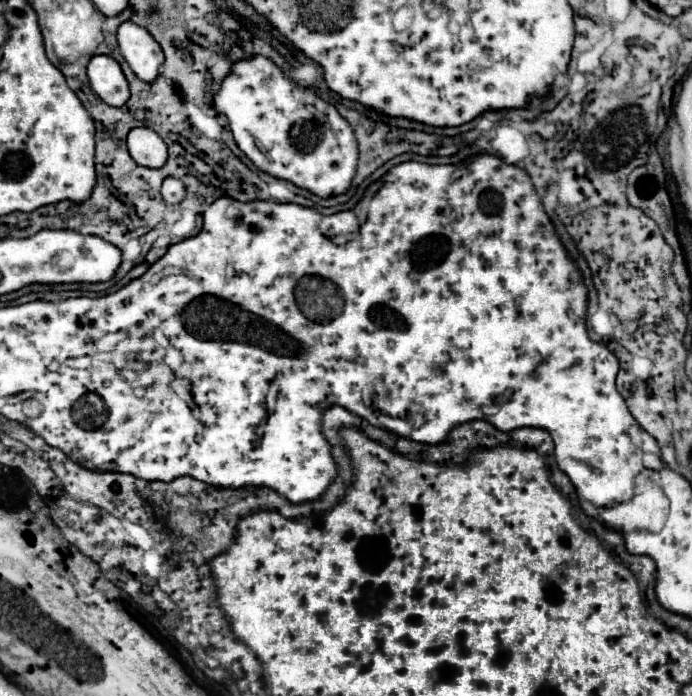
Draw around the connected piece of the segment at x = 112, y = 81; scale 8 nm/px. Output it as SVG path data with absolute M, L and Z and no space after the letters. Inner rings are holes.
M92 56L88 66L88 80L90 80L90 88L110 106L124 106L130 98L130 90L128 90L128 82L122 74L120 64L112 58L112 56Z

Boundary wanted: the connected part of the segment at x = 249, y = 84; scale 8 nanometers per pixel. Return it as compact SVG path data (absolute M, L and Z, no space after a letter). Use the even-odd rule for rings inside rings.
M256 54L234 62L230 74L222 80L220 90L214 94L212 104L218 112L222 112L228 118L238 148L242 148L244 154L262 172L288 180L298 188L304 188L320 198L348 192L358 166L358 142L352 126L346 118L338 114L338 110L332 104L320 100L310 88L302 88L288 80L270 58Z

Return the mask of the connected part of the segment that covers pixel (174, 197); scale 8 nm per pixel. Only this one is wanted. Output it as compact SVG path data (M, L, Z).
M168 176L164 178L162 182L162 198L166 204L178 204L182 202L186 196L186 190L184 190L184 184L182 180L174 178L174 176Z

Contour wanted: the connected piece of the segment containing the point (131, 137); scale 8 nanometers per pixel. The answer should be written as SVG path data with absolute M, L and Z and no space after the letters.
M132 128L128 132L128 152L140 166L158 168L166 164L168 148L164 140L150 128Z

